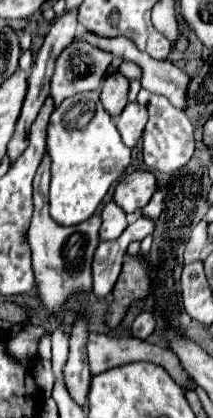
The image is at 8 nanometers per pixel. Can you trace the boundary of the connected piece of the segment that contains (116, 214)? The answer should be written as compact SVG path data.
M111 201L103 207L103 213L101 213L101 229L99 229L99 239L101 241L113 241L117 239L117 235L121 235L127 227L127 219L125 219L125 213Z

